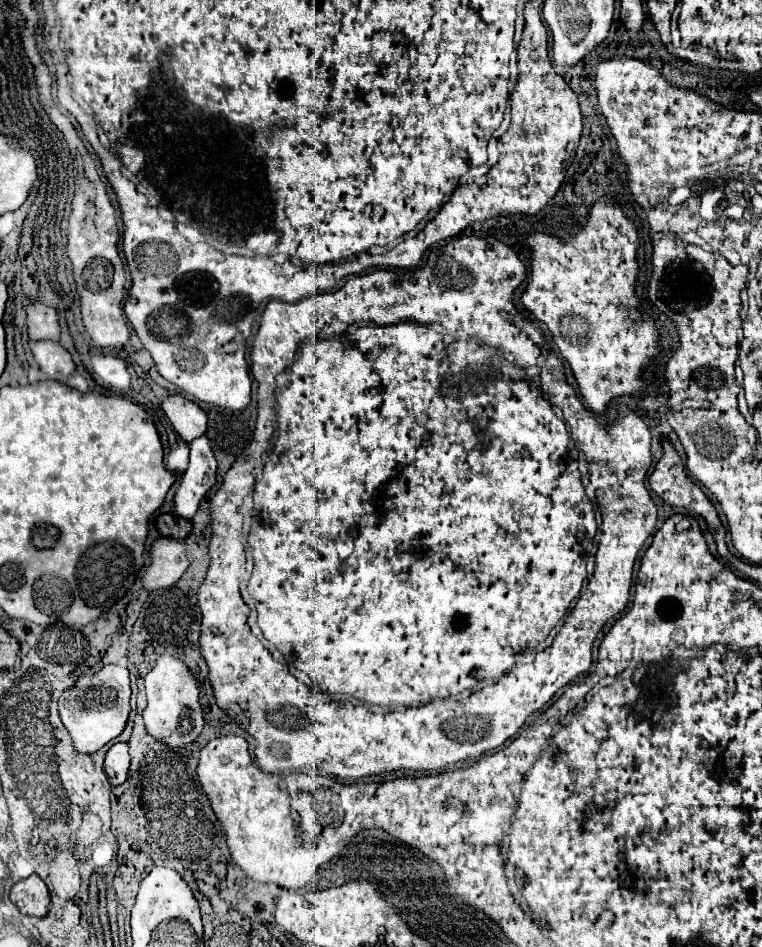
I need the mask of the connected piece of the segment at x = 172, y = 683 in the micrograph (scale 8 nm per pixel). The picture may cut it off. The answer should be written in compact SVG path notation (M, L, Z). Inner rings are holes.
M160 656L156 666L146 674L144 682L146 682L146 696L148 696L148 706L142 712L146 732L156 742L168 748L192 744L202 732L204 718L202 718L202 706L198 700L200 688L196 678L188 670L188 666L174 656Z

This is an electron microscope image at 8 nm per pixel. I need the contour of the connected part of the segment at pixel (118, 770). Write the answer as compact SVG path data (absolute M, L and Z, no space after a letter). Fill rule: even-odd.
M114 744L106 752L106 760L104 760L104 772L108 774L108 780L112 786L120 786L126 782L128 766L130 766L128 744Z

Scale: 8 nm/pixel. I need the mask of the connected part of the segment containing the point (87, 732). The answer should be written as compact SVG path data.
M108 664L92 676L82 676L58 698L58 712L64 728L72 736L72 744L82 754L94 754L104 744L120 736L130 714L130 678L122 666Z

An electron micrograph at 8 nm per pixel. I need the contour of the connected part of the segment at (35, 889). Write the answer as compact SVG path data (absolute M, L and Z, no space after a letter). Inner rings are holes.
M24 878L16 882L10 890L10 900L18 906L22 914L28 916L46 916L48 914L48 888L44 880L38 878Z

